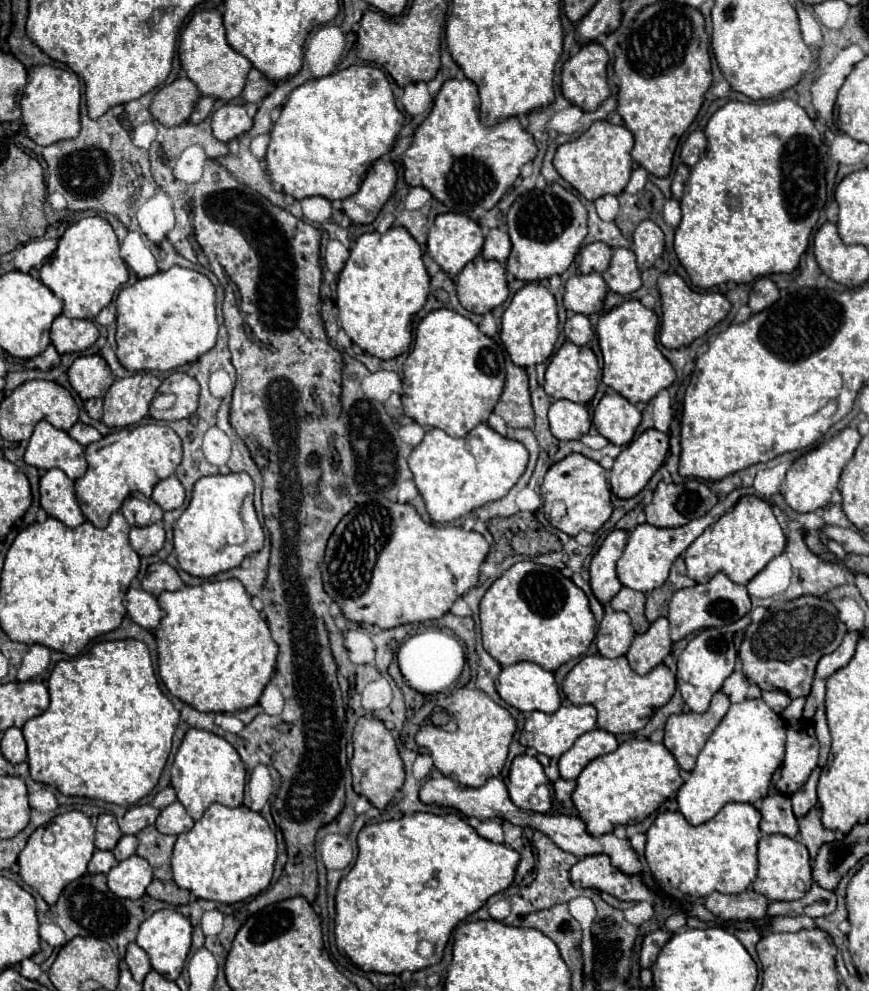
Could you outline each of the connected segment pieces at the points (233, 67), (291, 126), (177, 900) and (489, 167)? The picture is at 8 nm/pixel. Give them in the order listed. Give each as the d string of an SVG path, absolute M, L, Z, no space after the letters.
M202 10L196 12L190 22L186 24L184 32L180 34L180 46L178 46L180 62L182 68L186 70L188 78L198 86L198 90L204 96L214 96L220 100L232 100L240 96L246 76L252 68L252 62L238 54L228 42L226 42L226 32L222 26L222 14L214 10Z
M350 66L324 78L312 78L290 92L280 118L270 132L270 146L266 154L268 174L274 182L284 186L284 194L294 196L296 200L308 196L344 200L358 192L370 164L390 152L402 124L404 114L396 108L390 82L378 66Z
M152 880L150 886L146 888L146 894L150 894L156 900L162 900L166 904L188 904L190 892L178 888L174 882L164 882L164 880Z
M446 80L434 100L434 108L428 114L428 118L418 126L414 132L412 146L404 152L402 162L404 162L404 180L410 186L422 186L428 188L430 194L446 204L450 210L462 212L462 214L472 214L474 210L490 210L498 204L502 194L512 188L514 180L520 176L520 170L526 162L534 160L538 154L538 148L534 144L534 138L530 132L526 132L516 116L510 120L504 120L496 126L484 126L480 124L478 118L478 106L480 106L480 96L478 88L472 80Z

